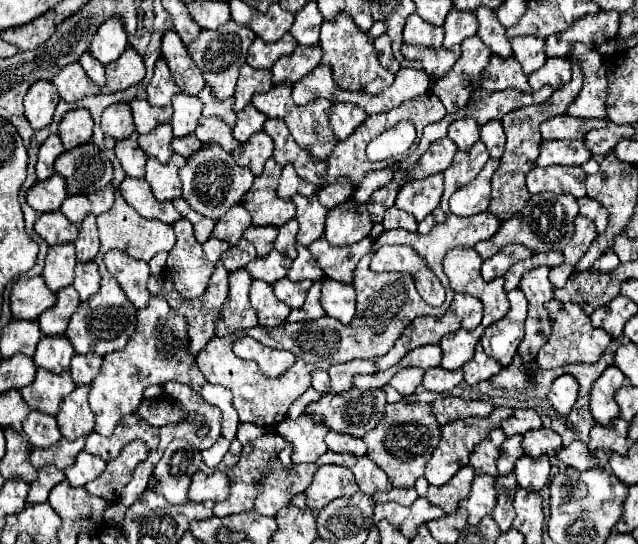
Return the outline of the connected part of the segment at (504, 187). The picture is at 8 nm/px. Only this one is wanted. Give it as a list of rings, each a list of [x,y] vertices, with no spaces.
[[[571,59],[571,67],[573,67],[573,79],[567,85],[553,91],[553,95],[545,103],[515,109],[501,119],[501,123],[505,127],[505,135],[507,135],[507,147],[501,157],[501,165],[495,171],[493,181],[491,181],[493,191],[491,191],[491,205],[489,205],[489,211],[493,215],[497,215],[501,221],[507,221],[515,213],[519,213],[519,209],[523,209],[523,205],[527,205],[527,199],[531,197],[531,193],[527,191],[527,185],[525,185],[525,177],[535,167],[535,161],[539,157],[539,145],[541,145],[539,125],[555,115],[563,115],[567,111],[567,107],[571,105],[571,101],[575,101],[575,97],[583,89],[583,71],[581,71],[577,59]]]

